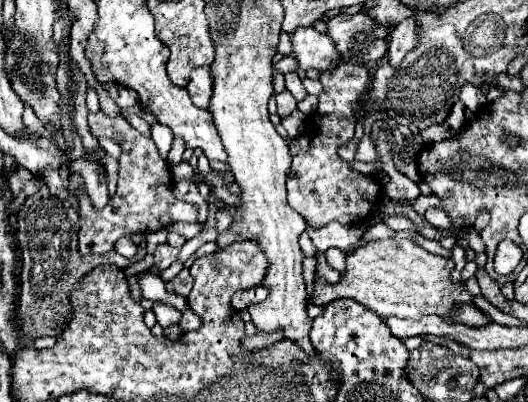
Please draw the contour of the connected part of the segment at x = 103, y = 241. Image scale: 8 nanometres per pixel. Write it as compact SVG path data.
M102 108L98 112L88 112L88 124L90 124L90 132L94 138L112 138L120 148L122 148L122 154L120 154L120 172L118 172L118 188L116 188L116 194L110 198L110 202L102 208L102 210L96 210L92 206L92 200L90 196L86 194L84 190L84 178L76 172L72 172L72 186L76 186L76 200L78 200L78 218L80 218L80 232L78 232L78 250L80 254L106 254L110 250L114 250L114 244L118 238L122 236L130 236L130 234L150 234L150 232L156 232L156 230L162 230L174 222L196 222L196 206L194 204L188 204L188 202L182 202L178 200L174 194L172 194L172 172L170 172L170 164L160 156L156 144L152 142L152 138L148 136L142 136L140 132L136 132L129 122L126 122L126 118L122 116L108 116Z

